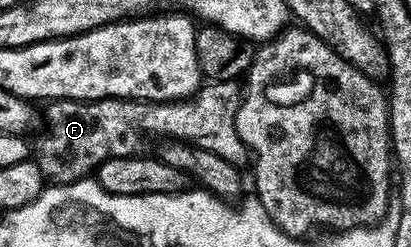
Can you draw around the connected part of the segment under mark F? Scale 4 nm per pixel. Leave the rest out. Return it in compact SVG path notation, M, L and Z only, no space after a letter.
M215 80L212 82L202 83L198 88L197 93L194 96L189 97L188 100L166 100L164 102L146 102L143 100L55 100L48 105L49 108L45 112L45 120L49 123L49 129L45 132L45 137L41 140L41 145L36 145L35 148L35 161L40 166L44 175L48 177L50 181L57 184L74 184L76 180L86 179L99 165L103 162L107 162L111 158L123 158L130 155L130 148L123 146L124 142L128 140L131 134L145 134L147 132L165 132L166 137L176 138L178 140L185 140L188 144L194 144L199 146L203 150L211 150L211 154L219 154L219 158L224 158L226 162L231 162L236 168L244 169L246 165L250 163L251 153L248 146L243 142L243 138L239 138L239 130L235 126L235 118L237 117L237 111L241 105L243 99L243 88L236 80Z

